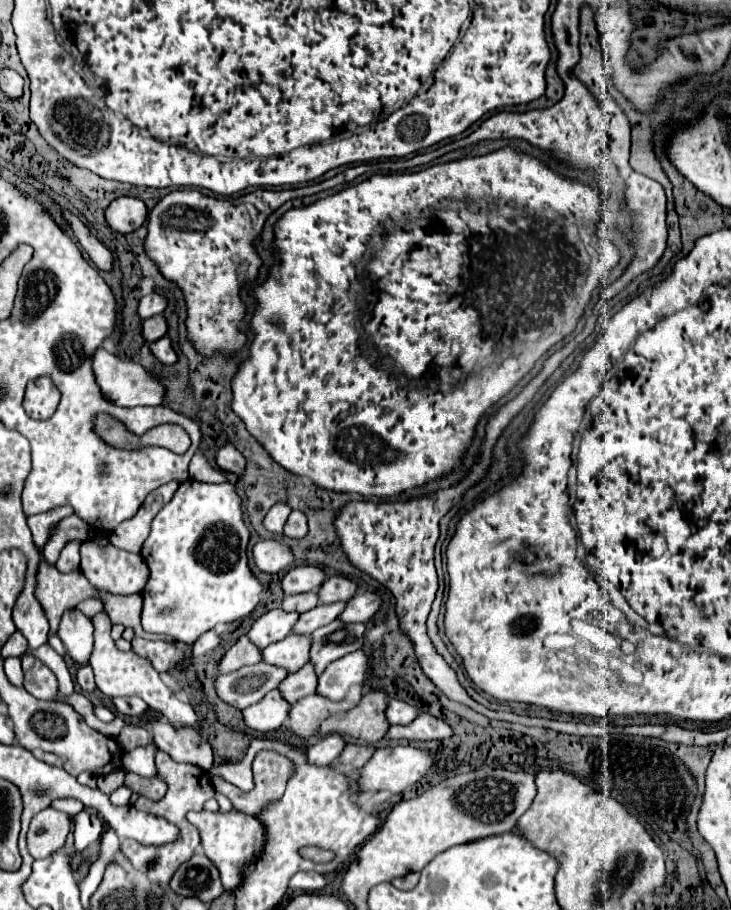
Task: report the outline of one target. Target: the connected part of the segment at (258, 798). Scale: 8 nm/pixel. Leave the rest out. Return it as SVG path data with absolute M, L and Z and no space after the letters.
M263 750L253 762L253 772L255 788L251 792L241 792L237 786L219 780L217 776L211 778L211 782L213 788L227 796L237 810L257 816L257 812L261 812L269 800L277 800L285 792L285 782L289 780L289 772L293 772L293 764L277 752Z

